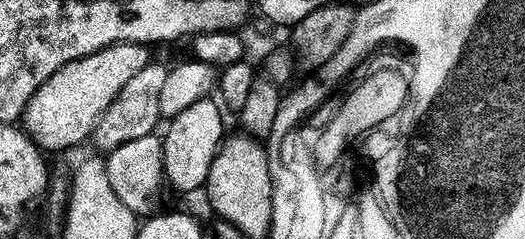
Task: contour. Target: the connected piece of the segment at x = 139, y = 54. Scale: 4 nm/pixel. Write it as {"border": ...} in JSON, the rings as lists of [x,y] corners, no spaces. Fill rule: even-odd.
{"border":[[[115,42],[113,46],[102,48],[85,58],[74,60],[38,92],[30,98],[22,115],[22,126],[29,138],[45,152],[51,150],[68,150],[79,142],[88,142],[92,137],[92,131],[96,129],[98,120],[110,108],[110,104],[126,88],[126,84],[150,61],[148,46],[139,46],[133,42]]]}

